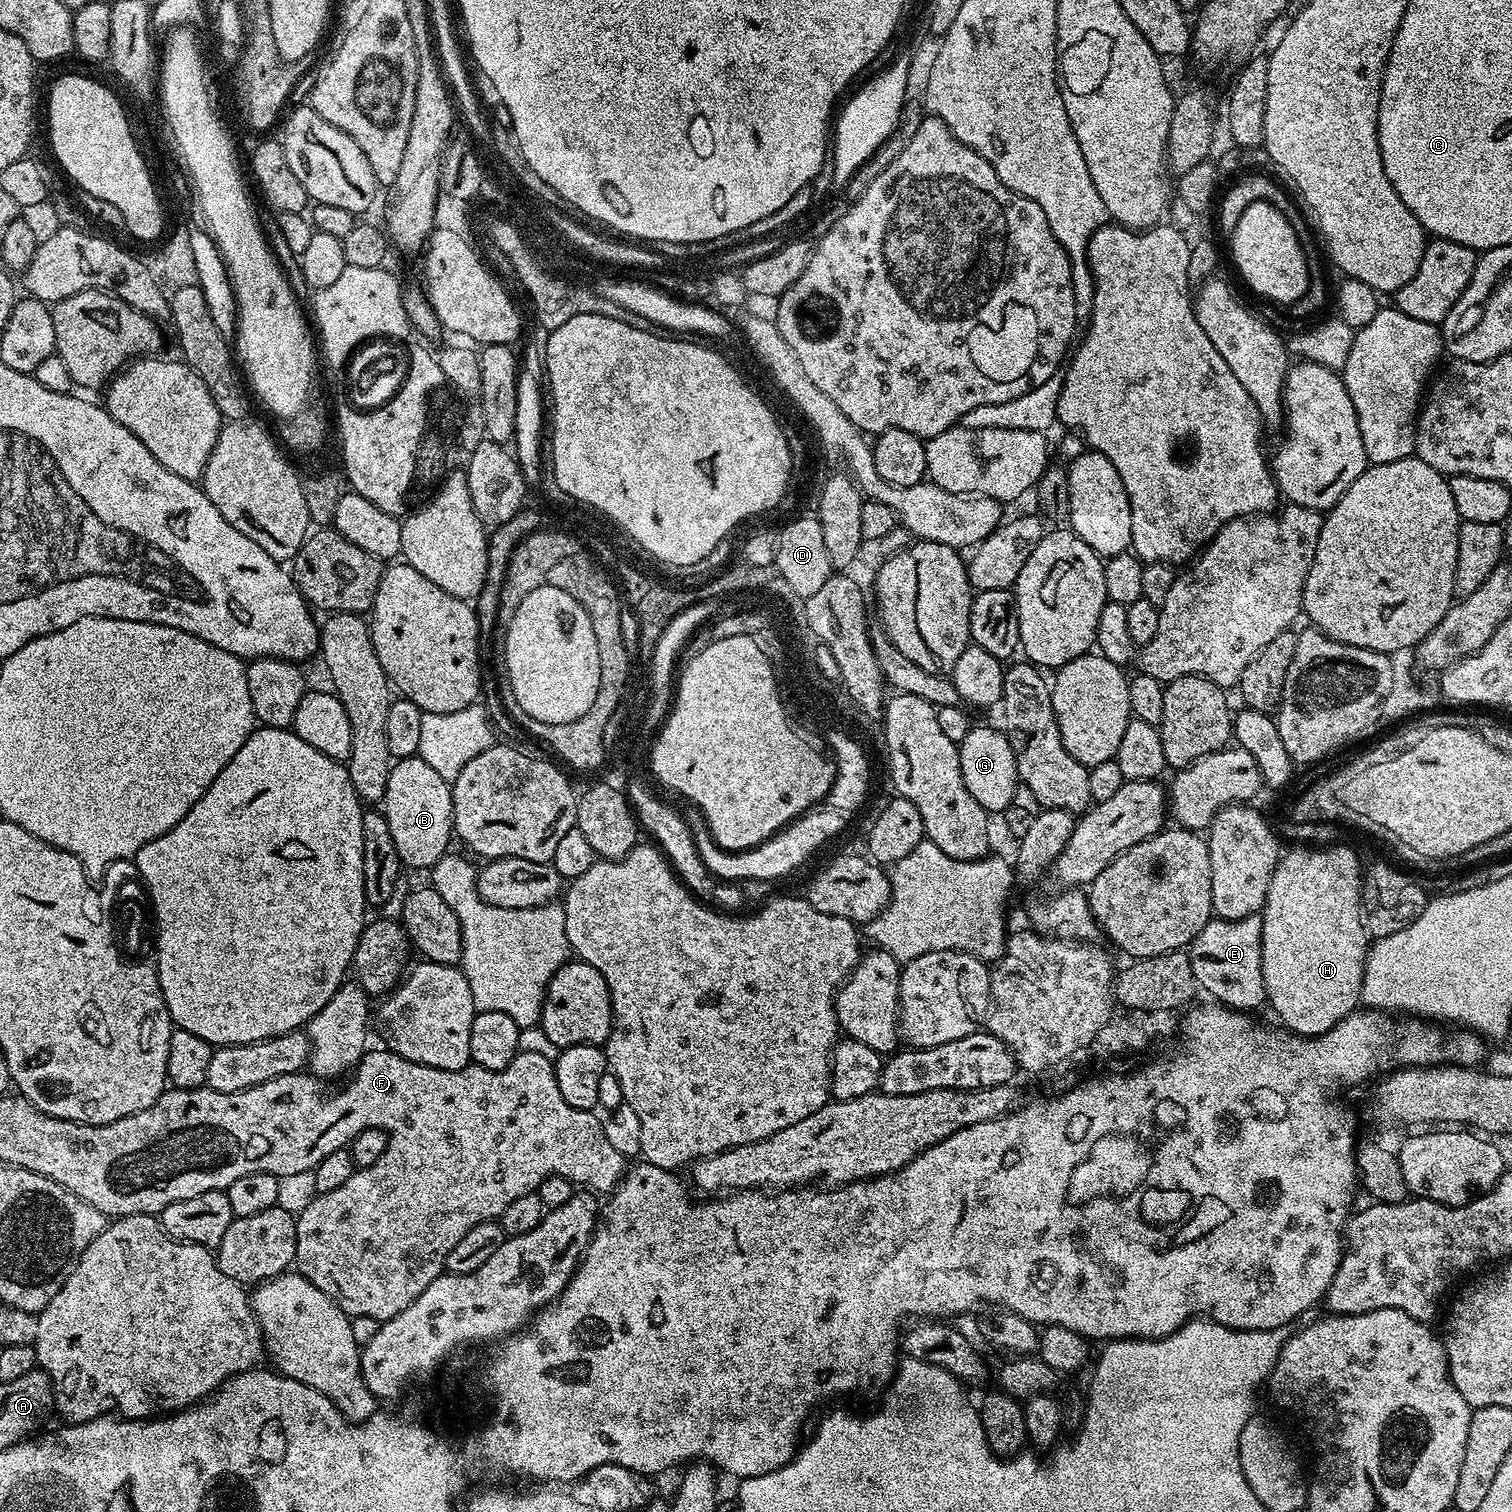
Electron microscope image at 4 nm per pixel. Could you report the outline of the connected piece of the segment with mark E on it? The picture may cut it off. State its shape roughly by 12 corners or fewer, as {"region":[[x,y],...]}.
{"region":[[1263,915],[1213,918],[1194,978],[1238,1012],[1265,1007]]}

